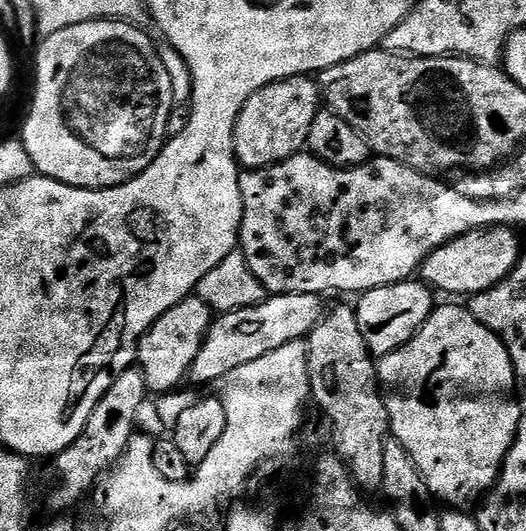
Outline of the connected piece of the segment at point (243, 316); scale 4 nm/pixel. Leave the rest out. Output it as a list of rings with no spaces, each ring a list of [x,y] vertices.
[[[268,295],[253,307],[217,314],[198,357],[194,357],[191,382],[219,384],[220,379],[238,369],[238,365],[258,361],[258,357],[266,357],[266,353],[274,353],[274,349],[290,345],[290,341],[307,340],[309,333],[324,320],[324,302],[318,295]]]

